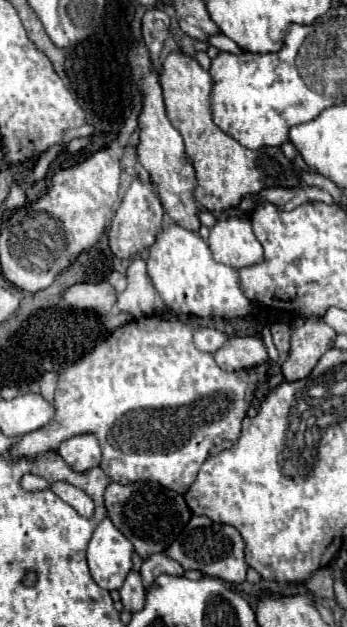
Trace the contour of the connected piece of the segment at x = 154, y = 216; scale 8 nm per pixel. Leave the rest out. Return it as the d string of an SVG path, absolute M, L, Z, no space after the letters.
M134 178L130 188L126 190L114 218L112 218L112 226L110 226L110 250L112 250L112 254L128 260L128 258L134 258L136 254L140 254L142 250L146 250L156 240L156 234L162 226L162 216L164 216L164 208L162 208L162 202L160 202L160 196L156 192L154 182Z

